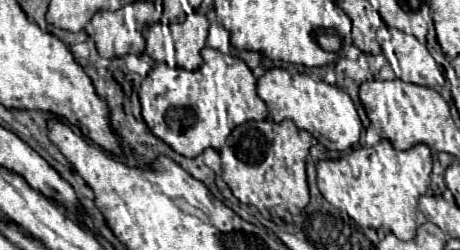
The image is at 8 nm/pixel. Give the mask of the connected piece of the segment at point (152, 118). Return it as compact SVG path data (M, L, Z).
M202 49L204 65L196 71L170 69L156 63L140 87L142 117L156 137L166 141L176 153L196 157L204 149L222 149L230 131L246 121L262 121L268 115L266 103L256 93L256 79L242 59L222 55L216 49Z

